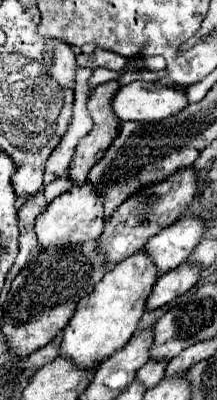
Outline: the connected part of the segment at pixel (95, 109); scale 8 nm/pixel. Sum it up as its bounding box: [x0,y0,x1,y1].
[68,81,120,185]

